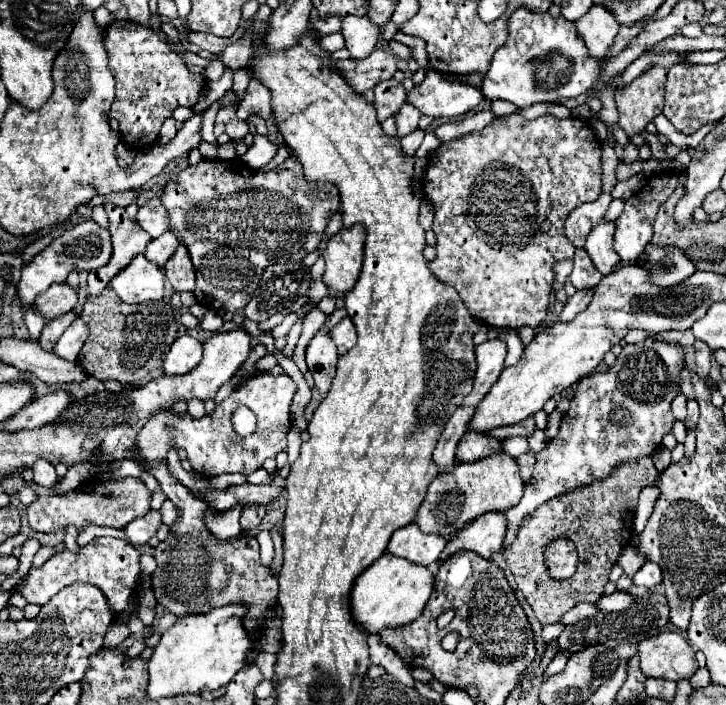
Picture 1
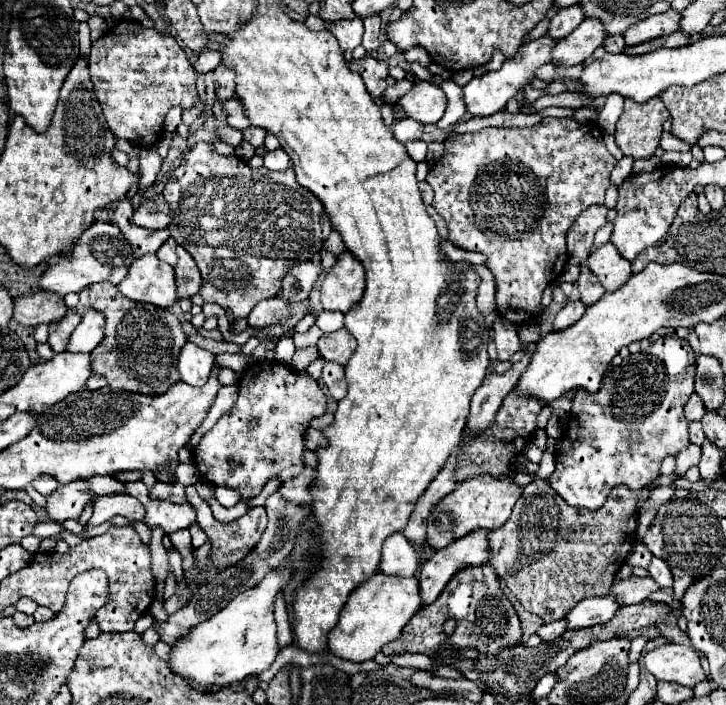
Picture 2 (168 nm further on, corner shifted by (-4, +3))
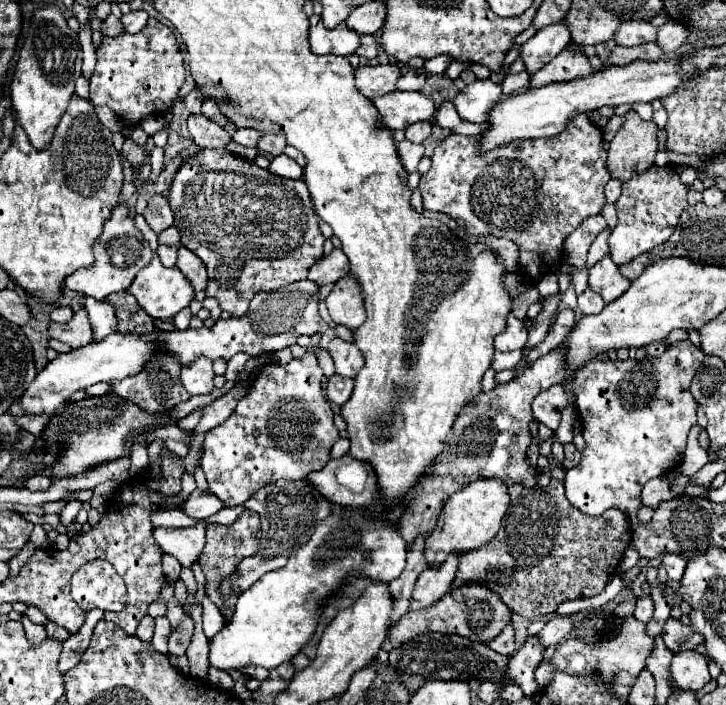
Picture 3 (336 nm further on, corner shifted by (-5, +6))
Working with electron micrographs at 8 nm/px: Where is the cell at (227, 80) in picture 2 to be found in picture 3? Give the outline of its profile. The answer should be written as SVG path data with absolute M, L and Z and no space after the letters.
M204 100L204 102L202 102L202 116L206 116L208 120L212 120L212 122L220 124L222 128L228 124L228 122L226 122L226 118L222 118L222 112L218 110L216 102L210 102L210 100Z

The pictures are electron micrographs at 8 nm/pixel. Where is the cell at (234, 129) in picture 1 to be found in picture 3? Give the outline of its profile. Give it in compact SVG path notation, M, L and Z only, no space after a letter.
M264 134L258 144L258 150L262 154L280 156L280 154L284 154L284 146L286 146L286 138L282 134Z

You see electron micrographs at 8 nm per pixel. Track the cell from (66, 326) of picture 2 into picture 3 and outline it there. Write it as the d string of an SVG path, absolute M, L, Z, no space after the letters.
M82 308L74 314L74 318L66 324L58 324L58 322L50 322L50 328L48 328L50 336L64 342L64 344L70 344L72 348L82 348L86 344L90 344L94 340L94 330L88 322L88 312Z

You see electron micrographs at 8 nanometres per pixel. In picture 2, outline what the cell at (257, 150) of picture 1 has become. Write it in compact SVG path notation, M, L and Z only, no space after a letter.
M273 149L273 151L265 151L265 167L271 171L285 171L289 167L289 155L285 153L285 149Z

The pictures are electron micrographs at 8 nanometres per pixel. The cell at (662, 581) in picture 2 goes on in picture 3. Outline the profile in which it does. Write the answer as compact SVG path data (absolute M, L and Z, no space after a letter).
M666 554L664 560L662 560L662 564L664 564L670 580L680 580L682 578L686 562L688 562L688 558L684 558L680 554Z

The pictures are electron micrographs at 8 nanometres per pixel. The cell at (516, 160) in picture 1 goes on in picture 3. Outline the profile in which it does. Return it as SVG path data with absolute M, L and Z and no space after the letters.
M580 114L566 126L562 134L554 138L538 138L532 142L510 142L508 146L498 146L498 150L478 152L480 136L460 136L450 134L432 154L432 168L420 178L420 194L424 210L444 212L454 218L468 234L496 234L510 238L520 248L520 268L534 282L542 278L544 272L552 272L560 258L564 240L576 226L586 218L602 212L606 198L604 186L610 180L606 174L606 150L602 140L602 130Z

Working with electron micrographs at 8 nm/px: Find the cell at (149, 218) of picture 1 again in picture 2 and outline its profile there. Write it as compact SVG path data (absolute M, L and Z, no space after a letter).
M161 193L157 195L149 195L141 201L139 209L135 211L133 215L133 221L139 225L139 227L145 227L145 229L167 229L169 227L169 205L167 201L163 199Z

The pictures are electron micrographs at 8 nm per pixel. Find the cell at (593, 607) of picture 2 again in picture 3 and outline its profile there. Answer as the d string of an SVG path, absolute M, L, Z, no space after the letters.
M554 616L540 630L538 642L540 642L540 646L544 646L544 650L548 650L550 646L556 646L556 644L564 642L568 638L568 634L570 634L572 628L574 628L572 616Z

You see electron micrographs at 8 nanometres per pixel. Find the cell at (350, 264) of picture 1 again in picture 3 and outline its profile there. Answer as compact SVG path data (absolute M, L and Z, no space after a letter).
M340 278L334 290L326 296L326 306L330 318L352 332L366 320L366 310L362 306L362 296L354 278Z

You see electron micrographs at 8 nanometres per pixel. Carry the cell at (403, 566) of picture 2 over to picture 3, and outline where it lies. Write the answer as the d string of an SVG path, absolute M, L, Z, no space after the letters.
M356 508L350 512L332 512L328 518L318 522L310 540L288 558L288 564L284 568L264 574L258 582L254 582L254 586L250 586L250 590L244 590L238 596L232 620L220 630L220 634L214 636L210 644L210 664L220 670L242 668L248 664L270 670L286 660L292 660L302 650L302 646L310 642L312 634L316 632L322 606L334 592L340 590L342 584L348 584L348 580L354 576L366 576L370 580L382 578L382 582L392 582L402 574L404 564L406 544L402 542L402 536L394 526L388 526L380 520L368 522Z

